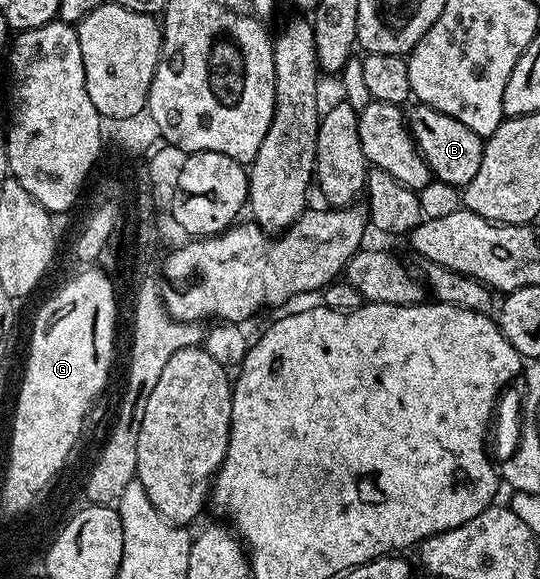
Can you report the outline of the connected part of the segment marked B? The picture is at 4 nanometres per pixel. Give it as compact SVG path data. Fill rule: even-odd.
M414 105L414 108L408 111L408 126L437 182L446 183L455 189L464 189L470 184L472 177L476 177L476 169L480 169L482 160L483 136L468 129L468 125L436 109L421 105Z

